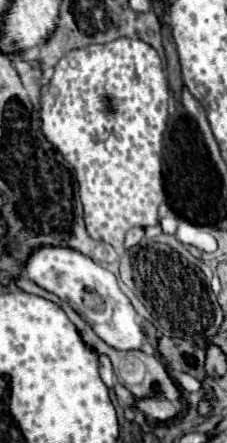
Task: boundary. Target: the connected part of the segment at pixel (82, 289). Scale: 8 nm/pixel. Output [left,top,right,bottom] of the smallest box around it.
[26,245,144,349]

